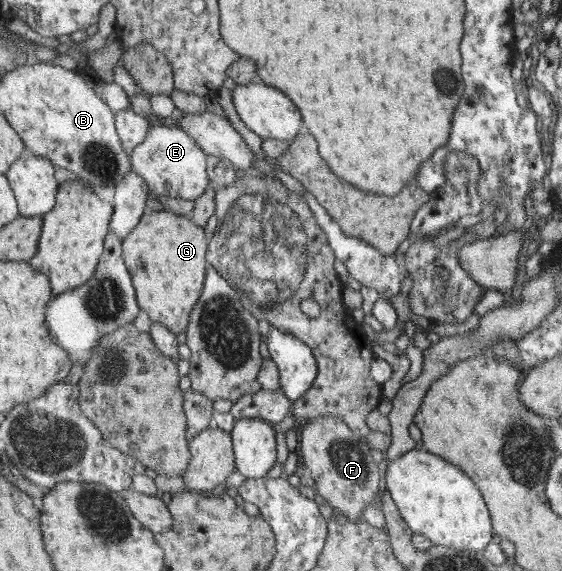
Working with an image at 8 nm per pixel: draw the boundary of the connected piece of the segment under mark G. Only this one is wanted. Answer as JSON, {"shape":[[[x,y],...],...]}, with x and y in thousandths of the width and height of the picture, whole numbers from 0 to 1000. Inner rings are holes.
{"shape":[[[294,368],[262,370],[251,391],[221,419],[217,443],[222,443],[224,466],[237,483],[246,534],[265,550],[269,562],[286,564],[313,585],[333,580],[340,546],[352,536],[367,499],[372,424],[365,415],[365,401],[349,394],[340,378]]]}

